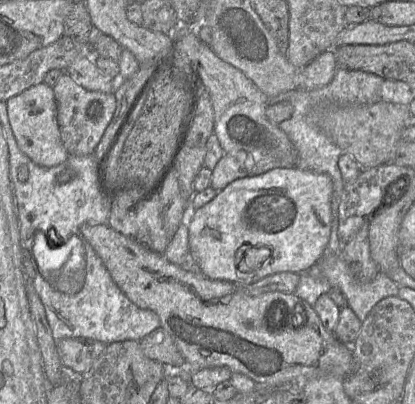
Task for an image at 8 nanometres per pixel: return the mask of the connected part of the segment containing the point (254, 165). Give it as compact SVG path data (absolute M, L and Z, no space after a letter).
M263 151L224 154L212 169L210 187L217 191L239 178L257 176L279 167L279 161Z

